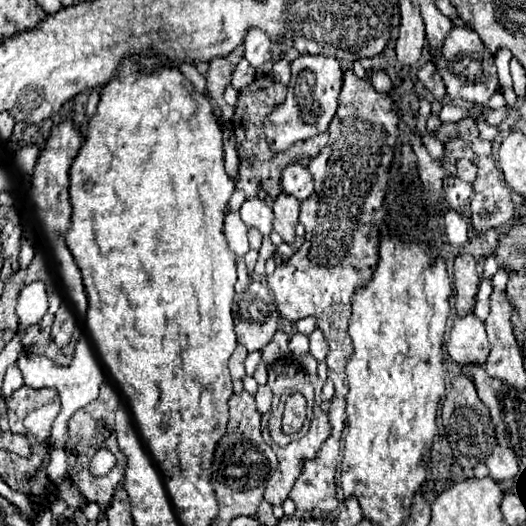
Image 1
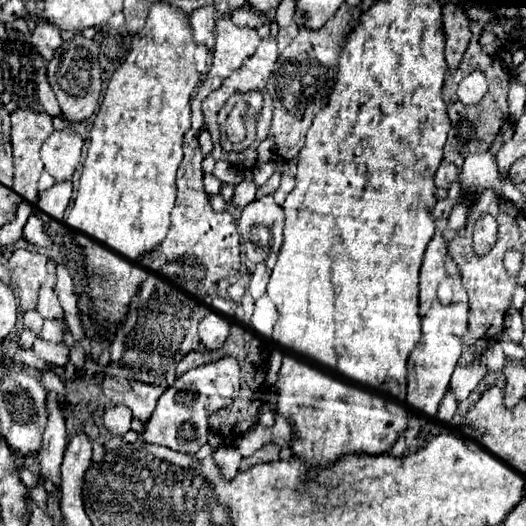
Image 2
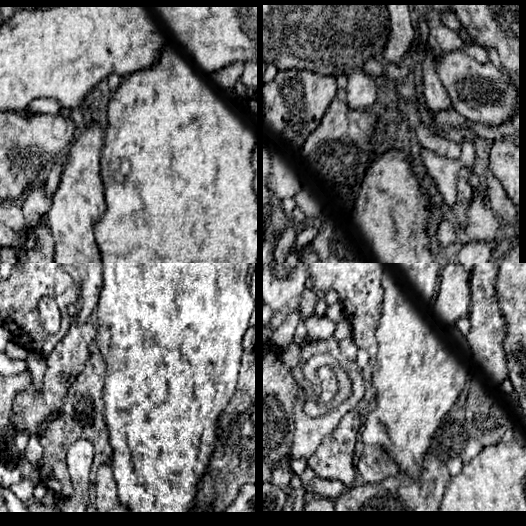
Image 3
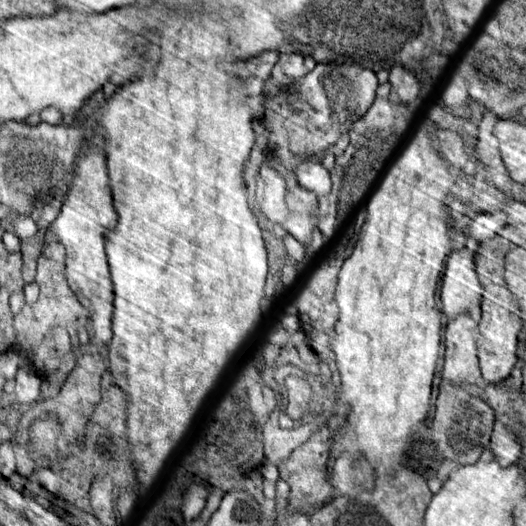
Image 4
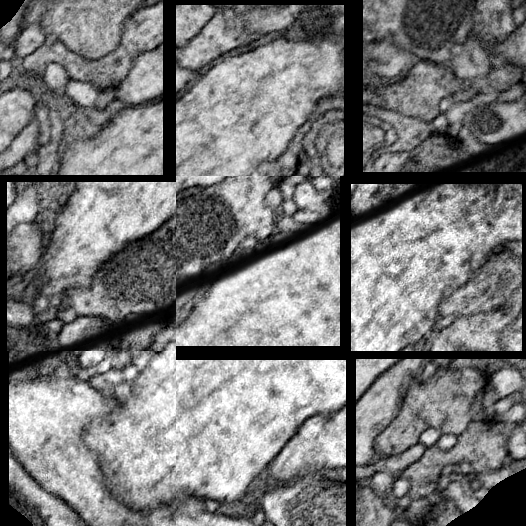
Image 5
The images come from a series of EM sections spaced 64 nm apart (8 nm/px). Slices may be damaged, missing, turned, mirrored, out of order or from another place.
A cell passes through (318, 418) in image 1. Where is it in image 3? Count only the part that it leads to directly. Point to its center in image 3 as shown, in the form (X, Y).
(309, 432)

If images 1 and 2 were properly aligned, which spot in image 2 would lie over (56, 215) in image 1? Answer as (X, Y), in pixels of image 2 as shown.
(421, 366)

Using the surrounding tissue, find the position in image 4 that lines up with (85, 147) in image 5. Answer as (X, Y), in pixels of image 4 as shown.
(448, 193)

